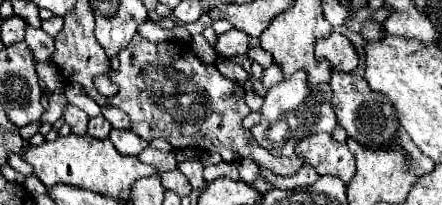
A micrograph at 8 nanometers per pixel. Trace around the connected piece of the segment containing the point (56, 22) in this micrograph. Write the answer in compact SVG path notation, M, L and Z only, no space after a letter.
M53 16L49 20L43 20L41 30L45 30L49 36L57 36L57 32L63 28L63 18L61 16Z

